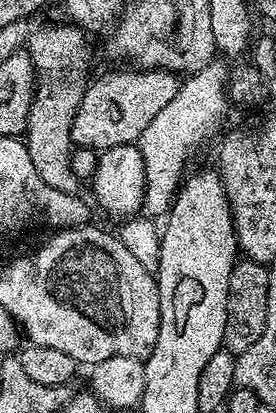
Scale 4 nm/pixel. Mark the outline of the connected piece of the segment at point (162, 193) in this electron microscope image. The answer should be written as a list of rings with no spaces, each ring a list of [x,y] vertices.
[[[207,68],[181,82],[177,95],[158,111],[138,142],[145,172],[150,178],[150,193],[154,195],[154,211],[161,217],[170,212],[183,182],[182,173],[189,149],[203,141],[203,134],[219,121],[228,104],[226,79],[224,81],[220,75],[211,79],[210,74],[211,70]]]

